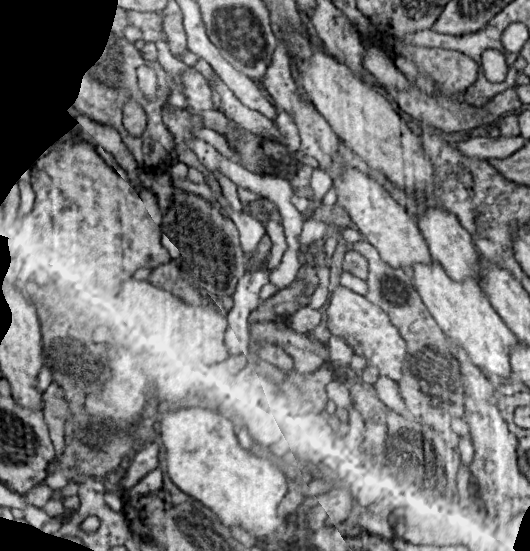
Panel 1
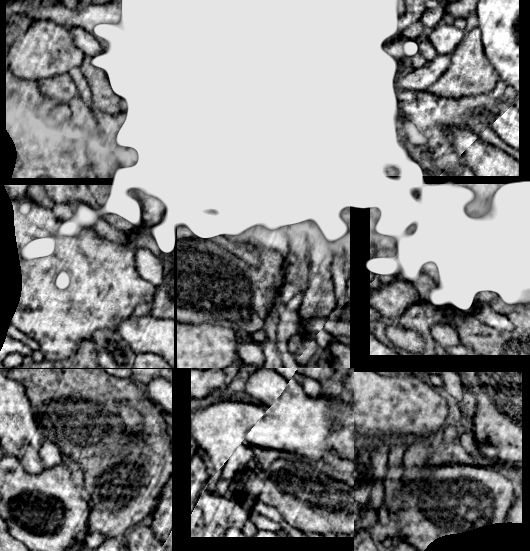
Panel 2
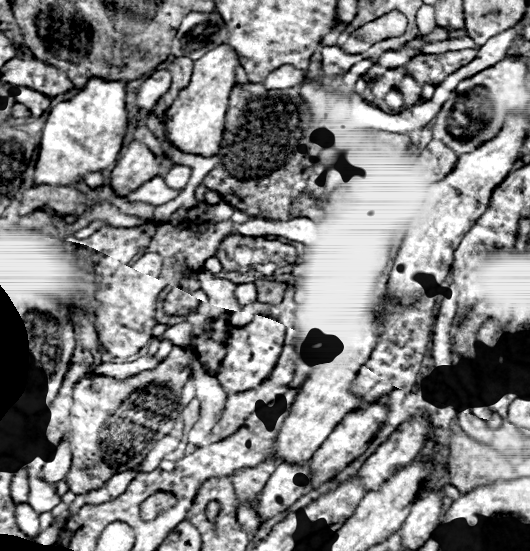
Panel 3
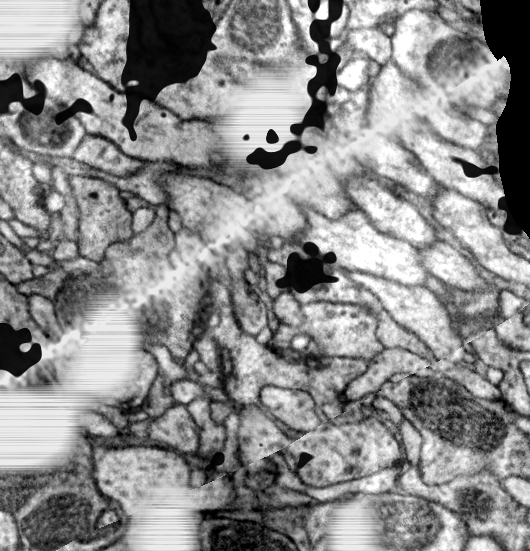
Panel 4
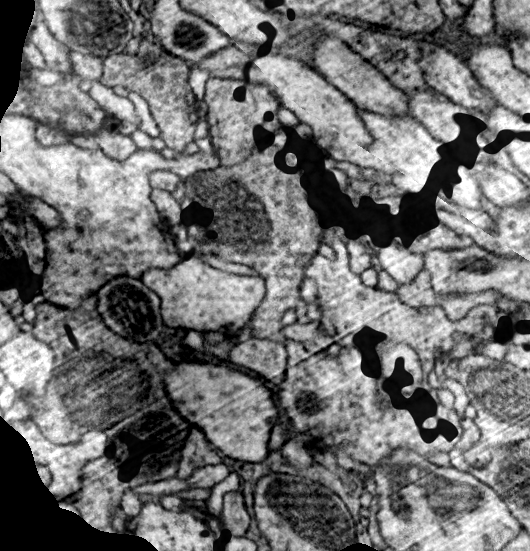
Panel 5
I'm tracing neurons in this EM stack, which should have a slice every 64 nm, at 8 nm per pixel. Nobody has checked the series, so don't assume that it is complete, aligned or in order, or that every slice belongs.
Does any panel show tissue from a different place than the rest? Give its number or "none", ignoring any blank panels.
none

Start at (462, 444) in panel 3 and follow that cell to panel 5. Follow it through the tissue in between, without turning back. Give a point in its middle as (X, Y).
(526, 7)

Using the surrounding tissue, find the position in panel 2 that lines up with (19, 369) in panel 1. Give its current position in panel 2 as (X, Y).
(26, 444)

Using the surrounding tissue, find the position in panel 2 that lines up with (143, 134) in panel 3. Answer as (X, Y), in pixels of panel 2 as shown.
(233, 382)

